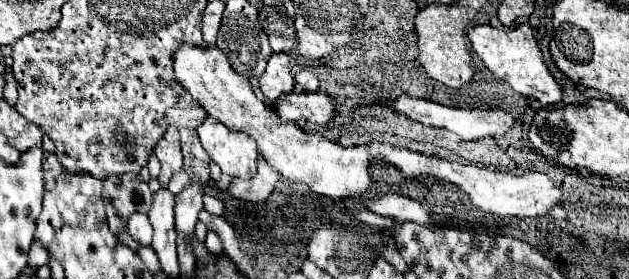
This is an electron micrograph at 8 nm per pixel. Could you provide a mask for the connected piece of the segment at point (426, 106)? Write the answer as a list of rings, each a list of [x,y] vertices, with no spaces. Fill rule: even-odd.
[[[401,95],[395,101],[389,101],[389,107],[405,113],[407,117],[411,117],[423,125],[443,127],[447,131],[453,131],[463,141],[475,141],[481,137],[501,137],[507,133],[507,129],[511,129],[515,125],[515,117],[511,113],[501,111],[501,109],[495,109],[495,111],[489,111],[489,109],[455,109],[455,107],[445,107],[445,105],[439,105],[433,101],[425,101],[425,99],[413,99],[407,95]],[[417,113],[423,113],[423,115],[417,115]]]

